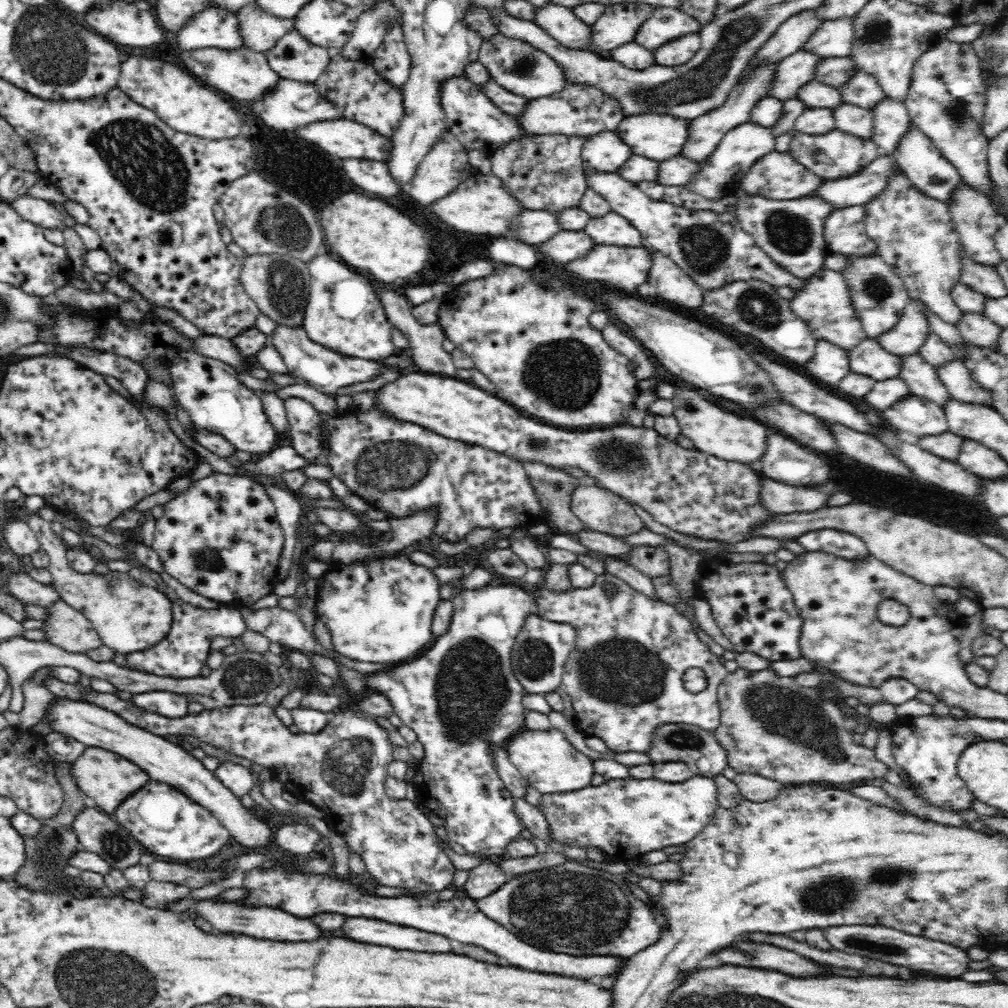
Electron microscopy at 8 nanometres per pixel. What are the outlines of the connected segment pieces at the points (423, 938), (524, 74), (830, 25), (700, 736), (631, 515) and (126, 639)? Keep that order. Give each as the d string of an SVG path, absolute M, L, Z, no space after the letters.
M346 916L340 924L340 930L344 936L358 940L358 942L370 942L370 944L384 944L390 948L416 948L416 950L428 950L436 952L448 950L448 938L442 934L430 934L416 930L412 926L404 924L392 924L380 918L368 918L368 916Z
M498 32L483 39L479 57L479 62L487 67L492 80L517 95L532 100L562 92L569 83L564 65L558 63L550 53L534 47L528 41L504 37Z
M856 15L825 20L804 49L816 51L823 58L848 58L854 52Z
M670 723L654 727L649 736L650 744L645 748L645 754L653 764L684 763L689 766L693 776L702 778L712 778L721 774L724 767L728 765L724 751L714 738L713 731L706 731L690 724Z
M584 482L572 494L572 510L586 528L615 537L638 532L644 525L631 504Z
M28 511L25 515L24 522L34 531L37 541L50 555L48 568L63 602L76 612L82 613L82 616L95 626L105 646L128 656L157 646L170 634L174 609L172 600L168 599L166 594L156 588L142 585L118 571L110 571L102 576L91 572L88 574L74 572L63 557L65 543L50 528L50 520L47 521L42 517L39 511Z

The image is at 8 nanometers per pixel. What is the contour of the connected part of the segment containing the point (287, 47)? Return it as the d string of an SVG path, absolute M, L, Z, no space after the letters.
M296 28L263 53L281 78L304 83L315 83L326 72L333 55L330 48L312 44Z

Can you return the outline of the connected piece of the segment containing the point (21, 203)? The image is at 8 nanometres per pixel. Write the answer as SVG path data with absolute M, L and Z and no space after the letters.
M22 194L16 198L2 198L2 203L11 207L23 220L32 221L44 228L56 225L62 231L64 224L74 225L74 222L62 219L51 202L34 198L30 194Z

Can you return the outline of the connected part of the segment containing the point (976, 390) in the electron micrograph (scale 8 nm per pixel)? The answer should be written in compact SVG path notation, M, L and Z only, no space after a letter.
M954 360L942 368L936 368L936 372L948 387L953 400L996 411L994 393L976 381L965 363Z

